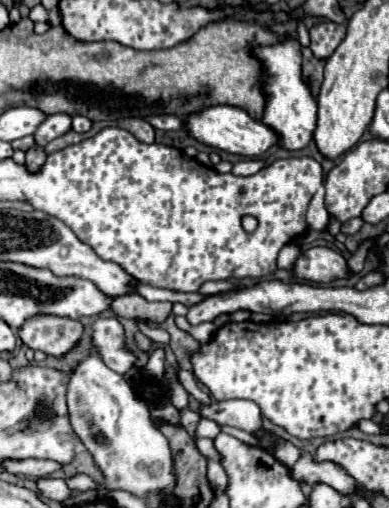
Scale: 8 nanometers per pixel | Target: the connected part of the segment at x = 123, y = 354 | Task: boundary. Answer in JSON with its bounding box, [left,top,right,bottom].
[93,317,135,373]

